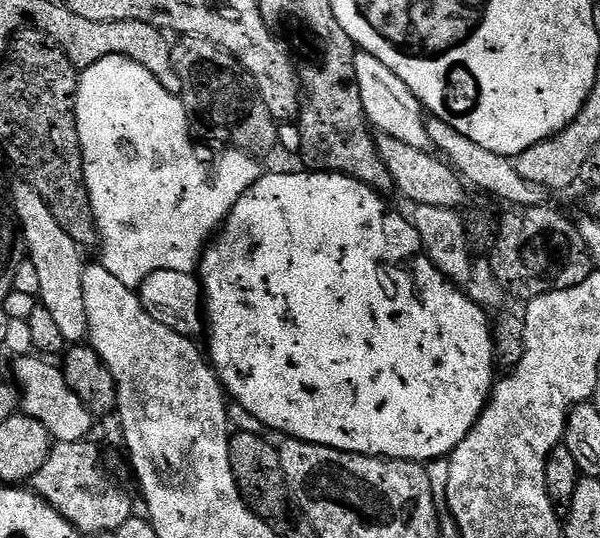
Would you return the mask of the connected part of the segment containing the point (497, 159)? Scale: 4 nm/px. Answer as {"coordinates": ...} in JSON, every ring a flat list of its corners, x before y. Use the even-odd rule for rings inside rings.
{"coordinates":[[430,119,428,126,430,145,448,163,453,165,454,171,466,183,471,186,473,184,485,192,490,192,491,195,498,196,501,200,506,200,506,205,509,206,536,209,537,204,544,202,545,196,547,196,546,189,535,186,535,182,527,182,523,178,519,178,519,170,515,170,512,159,492,154,491,150,483,150,483,146,479,146,479,142,471,142,471,138,463,138,463,134,459,134,459,130,447,126,447,122,442,120]]}

